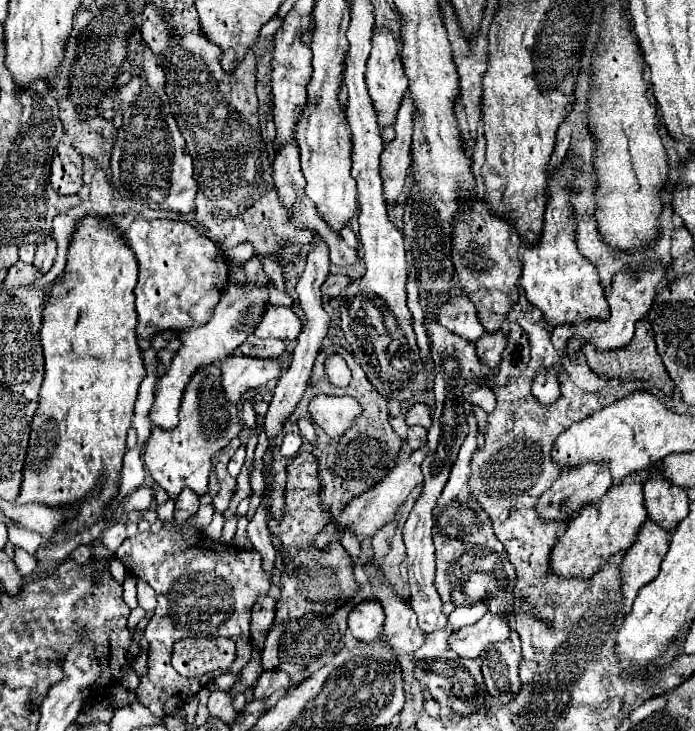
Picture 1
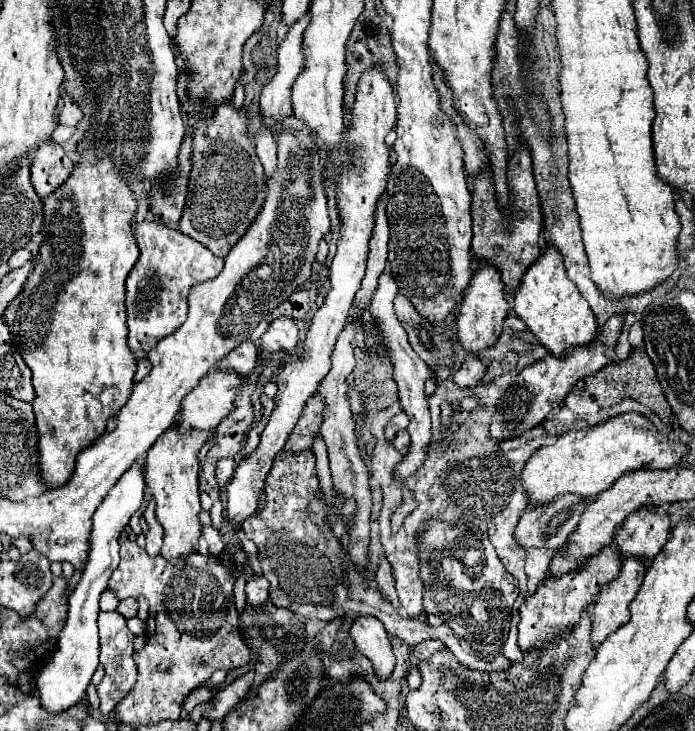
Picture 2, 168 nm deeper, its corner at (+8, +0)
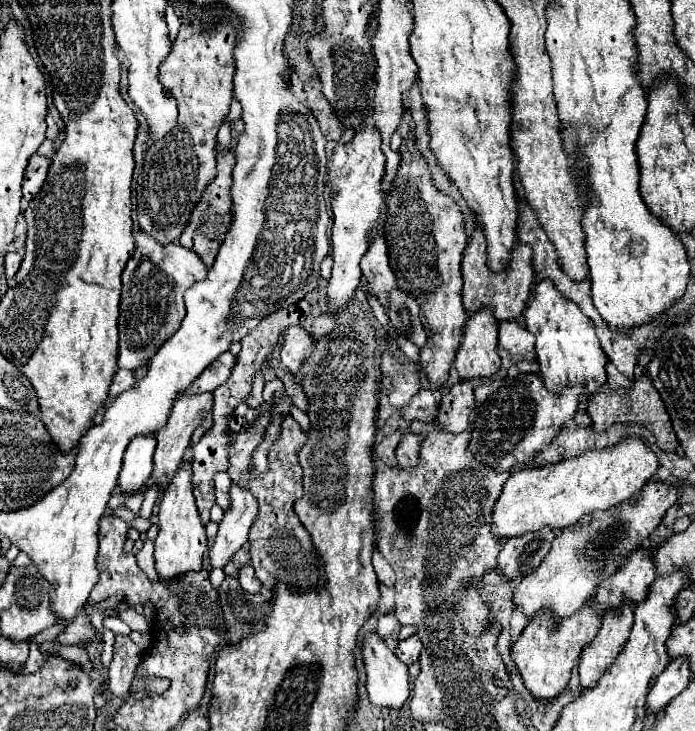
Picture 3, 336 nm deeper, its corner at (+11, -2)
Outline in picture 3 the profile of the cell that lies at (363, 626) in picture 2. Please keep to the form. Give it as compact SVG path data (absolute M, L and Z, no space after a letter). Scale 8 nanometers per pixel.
M369 635L365 639L363 661L369 701L375 707L401 709L411 695L407 665L397 659L379 635Z

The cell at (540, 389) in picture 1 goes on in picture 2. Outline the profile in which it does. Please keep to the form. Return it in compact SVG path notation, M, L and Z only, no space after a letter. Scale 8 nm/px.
M616 313L608 319L608 323L600 329L602 339L594 339L590 345L580 345L564 353L562 357L554 357L548 353L542 361L536 361L528 367L522 369L520 377L512 383L512 387L500 397L498 401L498 411L492 417L490 423L490 433L496 439L508 439L508 437L522 437L526 435L532 427L542 423L550 411L562 403L562 399L588 375L596 373L604 365L610 363L606 357L608 349L616 349L616 339L620 337L620 331L624 327L624 313Z

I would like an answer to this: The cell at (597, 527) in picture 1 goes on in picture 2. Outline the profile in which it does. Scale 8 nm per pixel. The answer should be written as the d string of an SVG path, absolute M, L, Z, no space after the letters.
M612 543L600 549L594 557L588 557L586 565L582 569L572 569L564 573L562 577L548 575L542 579L538 589L528 595L522 603L520 611L520 623L518 623L518 645L522 649L546 645L550 639L554 639L562 631L570 631L572 625L580 619L580 611L584 605L592 603L594 597L600 593L600 587L608 581L612 581L620 573L620 549Z

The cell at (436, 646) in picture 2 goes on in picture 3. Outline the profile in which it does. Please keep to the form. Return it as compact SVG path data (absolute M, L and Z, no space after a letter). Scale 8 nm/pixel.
M415 635L407 637L405 641L399 641L399 645L395 647L399 659L405 663L405 665L411 665L411 663L417 663L419 661L419 653L421 653L421 641L415 639Z

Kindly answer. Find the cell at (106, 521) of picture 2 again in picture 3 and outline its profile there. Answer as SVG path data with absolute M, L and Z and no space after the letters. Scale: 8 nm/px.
M137 435L123 457L123 469L119 475L119 491L129 497L149 479L153 471L153 453L155 453L155 435Z

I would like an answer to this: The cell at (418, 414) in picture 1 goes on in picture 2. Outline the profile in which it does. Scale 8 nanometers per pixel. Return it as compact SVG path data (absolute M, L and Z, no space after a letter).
M402 411L402 413L394 415L394 417L388 421L388 425L386 425L386 429L384 429L386 439L392 441L392 439L394 439L394 433L398 433L400 429L406 429L406 427L408 427L408 415Z

